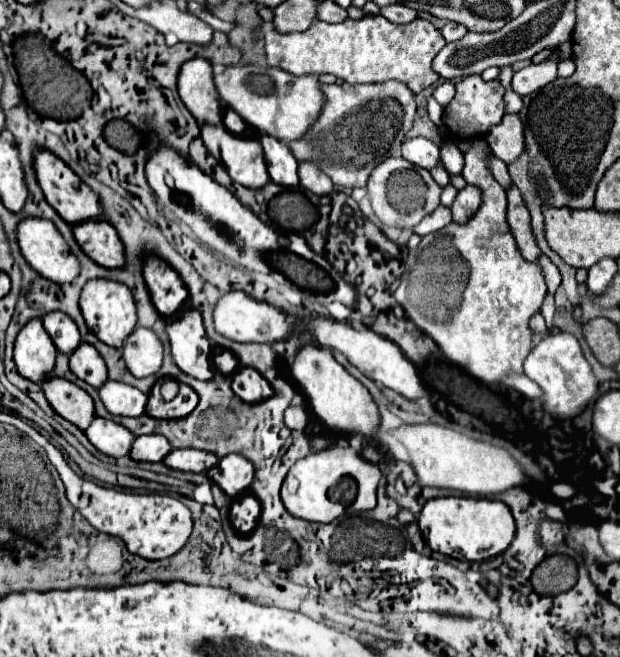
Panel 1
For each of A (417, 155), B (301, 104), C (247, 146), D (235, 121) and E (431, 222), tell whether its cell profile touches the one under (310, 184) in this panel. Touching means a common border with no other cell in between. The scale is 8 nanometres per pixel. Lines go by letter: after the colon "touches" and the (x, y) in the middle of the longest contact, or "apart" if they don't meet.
A: apart
B: apart
C: apart
D: apart
E: apart

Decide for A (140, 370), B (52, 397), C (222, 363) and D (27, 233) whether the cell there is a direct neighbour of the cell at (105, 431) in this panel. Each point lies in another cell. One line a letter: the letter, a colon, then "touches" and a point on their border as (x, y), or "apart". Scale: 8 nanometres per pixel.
A: apart
B: touches (90, 424)
C: apart
D: apart

